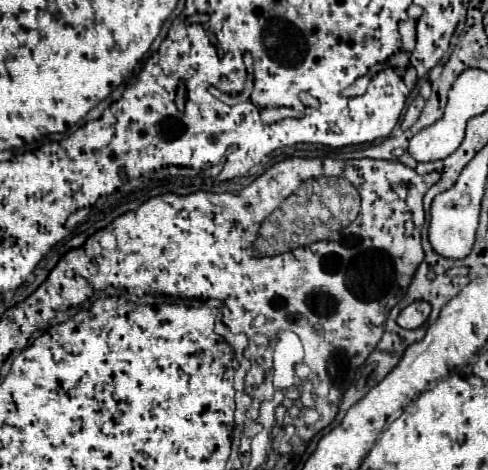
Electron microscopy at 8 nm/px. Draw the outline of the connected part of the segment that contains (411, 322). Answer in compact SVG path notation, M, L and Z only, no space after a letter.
M418 300L400 312L396 322L406 330L414 330L414 328L420 328L428 320L428 316L430 316L430 304L424 300Z

